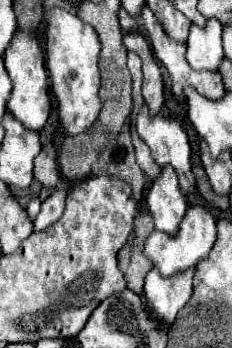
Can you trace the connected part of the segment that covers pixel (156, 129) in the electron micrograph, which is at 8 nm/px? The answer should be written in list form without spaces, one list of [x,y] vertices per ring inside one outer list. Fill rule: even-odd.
[[[142,106],[136,122],[138,136],[148,144],[152,156],[160,168],[172,166],[180,180],[180,190],[184,196],[194,196],[198,192],[196,178],[190,164],[190,142],[178,120],[164,116],[150,118],[146,106]]]

